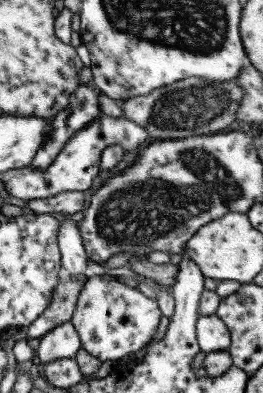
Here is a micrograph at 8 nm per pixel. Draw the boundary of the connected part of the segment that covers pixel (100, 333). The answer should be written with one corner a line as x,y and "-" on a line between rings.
89,273
87,275
75,306
70,322
77,332
81,348
101,362
105,360
114,362
126,357
130,352
136,352
144,347
152,339
152,334
158,326
158,318
161,316
156,301
146,298
142,292
124,286
117,278
106,274
94,275

